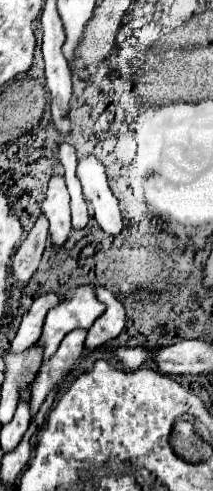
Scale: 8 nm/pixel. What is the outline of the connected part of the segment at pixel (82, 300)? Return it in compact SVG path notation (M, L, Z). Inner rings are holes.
M85 284L69 290L63 302L59 302L47 314L41 340L37 340L37 344L41 344L43 350L43 362L49 360L49 356L53 356L65 334L69 334L75 328L89 330L97 316L103 314L105 306L95 298L93 288L95 284Z

